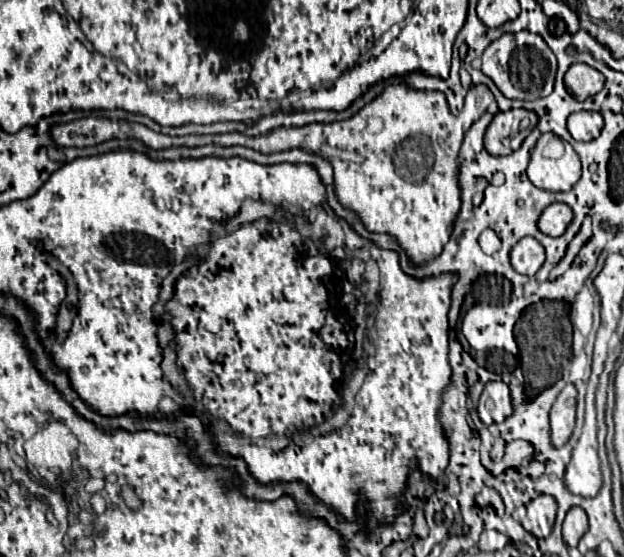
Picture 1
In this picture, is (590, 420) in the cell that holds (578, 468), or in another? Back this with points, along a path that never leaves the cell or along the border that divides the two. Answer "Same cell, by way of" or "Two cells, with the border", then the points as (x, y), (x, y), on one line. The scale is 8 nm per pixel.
Same cell, by way of (585, 444)

